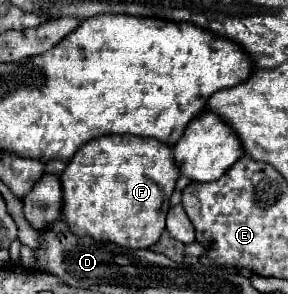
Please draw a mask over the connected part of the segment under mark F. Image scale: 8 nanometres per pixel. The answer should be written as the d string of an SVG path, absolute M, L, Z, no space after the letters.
M98 136L76 152L62 172L64 214L62 220L82 236L108 240L126 248L150 248L158 242L166 214L170 210L170 196L174 192L180 170L174 162L172 148L160 140L140 140L138 136Z

